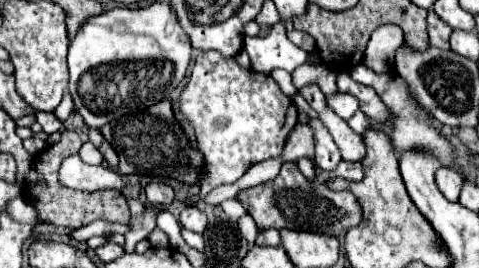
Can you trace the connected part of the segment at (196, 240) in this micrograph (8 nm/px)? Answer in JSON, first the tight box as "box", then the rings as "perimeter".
{"box":[181,229,203,251],"perimeter":[[[181,229],[181,237],[185,239],[185,243],[187,243],[187,245],[195,247],[197,251],[203,251],[203,237],[201,237],[201,235],[191,233],[191,231],[187,231],[187,229]]]}

